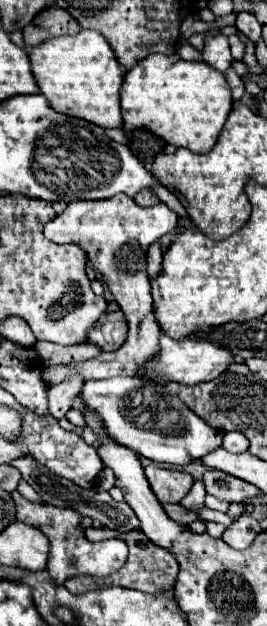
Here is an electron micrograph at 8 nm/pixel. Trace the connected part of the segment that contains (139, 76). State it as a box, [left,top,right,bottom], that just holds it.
[120,54,234,154]

